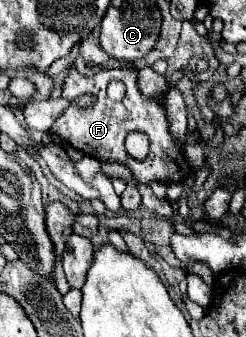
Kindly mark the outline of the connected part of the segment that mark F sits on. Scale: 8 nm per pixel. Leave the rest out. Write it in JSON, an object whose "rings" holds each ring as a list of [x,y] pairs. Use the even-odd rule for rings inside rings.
{"rings":[[[121,66],[119,68],[101,68],[99,74],[93,74],[93,76],[81,76],[75,68],[71,68],[71,72],[63,84],[63,96],[71,102],[71,106],[55,120],[55,124],[51,126],[51,132],[61,136],[63,140],[67,140],[73,148],[81,150],[87,156],[95,156],[101,162],[111,160],[111,162],[129,166],[133,176],[141,184],[149,184],[153,180],[173,184],[173,182],[181,182],[185,176],[191,174],[191,168],[183,160],[183,154],[177,152],[177,142],[169,134],[169,122],[167,122],[163,104],[143,98],[143,94],[137,88],[137,72],[133,68],[121,68]],[[111,80],[121,80],[127,88],[125,98],[119,102],[113,102],[107,96],[107,84]],[[85,94],[93,94],[93,98],[95,98],[93,108],[83,110],[75,104],[75,100]],[[135,130],[149,134],[151,144],[149,144],[149,152],[147,152],[145,160],[135,160],[125,150],[125,138],[129,132],[135,132]]]}

